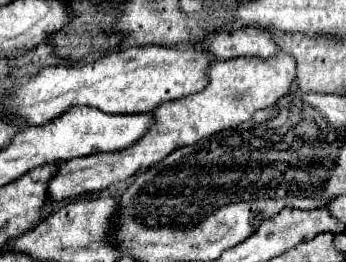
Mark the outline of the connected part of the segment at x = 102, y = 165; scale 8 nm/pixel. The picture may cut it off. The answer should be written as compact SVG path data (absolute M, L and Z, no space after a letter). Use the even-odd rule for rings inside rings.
M275 54L273 58L231 58L231 60L215 60L209 66L209 78L205 90L191 94L189 98L181 98L177 102L165 102L165 106L157 106L153 110L153 126L151 130L139 138L133 146L117 152L101 152L93 156L73 158L59 166L57 174L49 180L47 200L61 202L67 198L75 198L81 194L101 192L117 182L125 182L135 176L135 172L149 168L155 162L161 162L173 150L181 146L189 146L199 142L205 136L215 132L235 128L241 122L247 122L257 110L273 106L281 96L289 92L289 86L295 78L295 60L291 54ZM241 66L241 68L231 68Z

